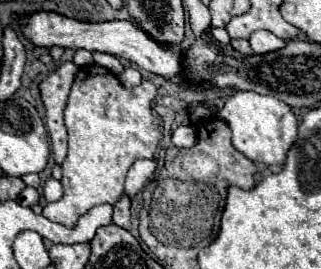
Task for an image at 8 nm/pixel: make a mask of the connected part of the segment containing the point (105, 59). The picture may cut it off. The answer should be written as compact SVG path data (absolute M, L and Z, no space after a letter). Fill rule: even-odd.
M93 53L93 61L95 61L97 65L101 65L101 67L109 69L109 71L115 73L115 75L123 71L123 65L119 63L119 59L113 57L113 55L109 55L109 53Z

